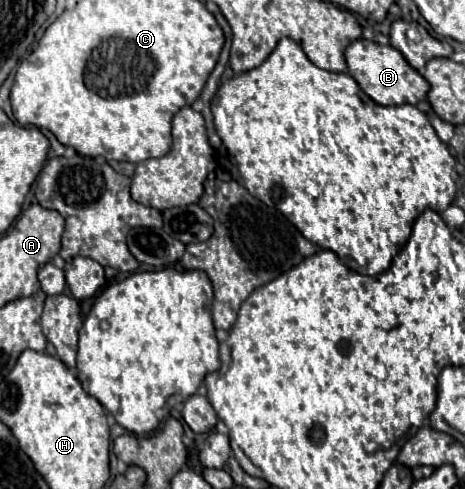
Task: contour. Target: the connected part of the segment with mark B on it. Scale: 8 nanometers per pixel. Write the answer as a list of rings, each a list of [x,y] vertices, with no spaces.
[[[357,39],[347,47],[345,61],[349,67],[349,75],[379,105],[403,105],[403,103],[417,105],[429,93],[429,83],[391,45],[379,45],[375,41]]]

